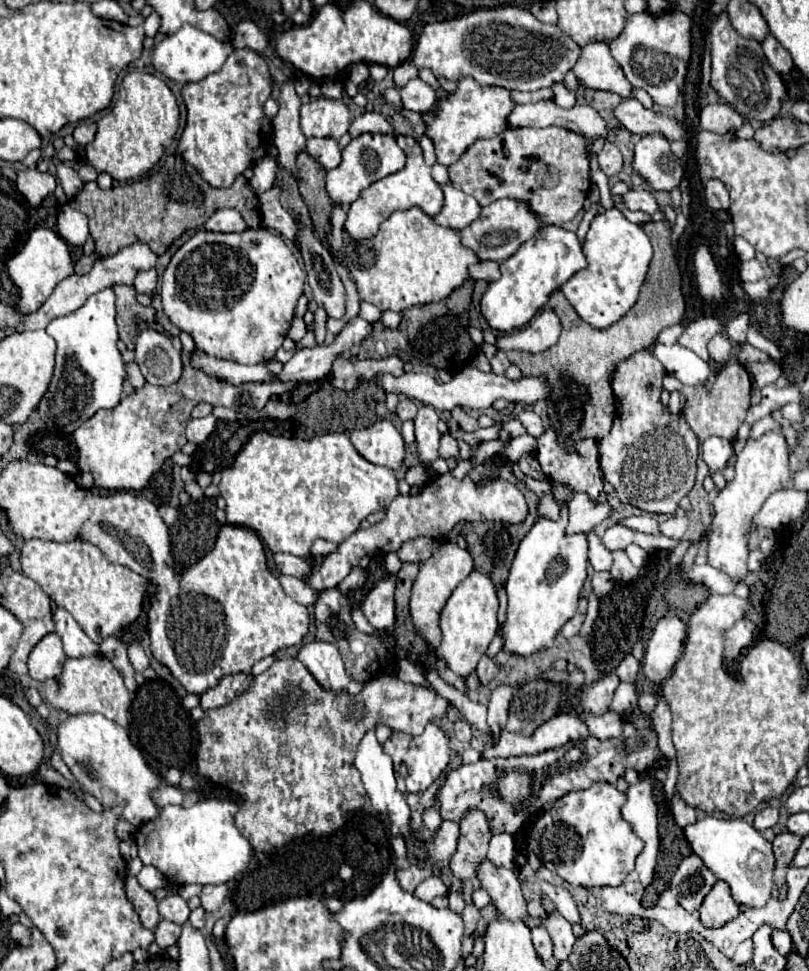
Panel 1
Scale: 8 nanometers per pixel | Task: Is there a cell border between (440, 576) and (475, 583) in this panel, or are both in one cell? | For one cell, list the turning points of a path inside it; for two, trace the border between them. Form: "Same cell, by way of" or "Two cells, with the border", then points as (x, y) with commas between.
Two cells, with the border (436, 650), (441, 645), (441, 630), (439, 629), (441, 609), (443, 609), (447, 599), (453, 593), (453, 589), (475, 570)

